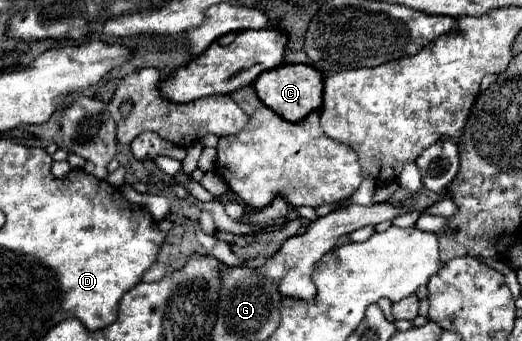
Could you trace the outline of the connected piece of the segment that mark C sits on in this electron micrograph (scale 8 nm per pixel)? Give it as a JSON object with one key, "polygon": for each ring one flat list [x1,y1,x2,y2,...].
{"polygon":[[282,64,278,68,262,72,254,80,252,86,256,90,256,96,270,110,274,110,278,116,282,116,284,120,290,120,290,122,298,122,306,114,310,114,312,110,318,110,322,106,322,94,324,94,322,86,324,86,324,80,322,80,320,72,314,66,306,66,306,64]]}

